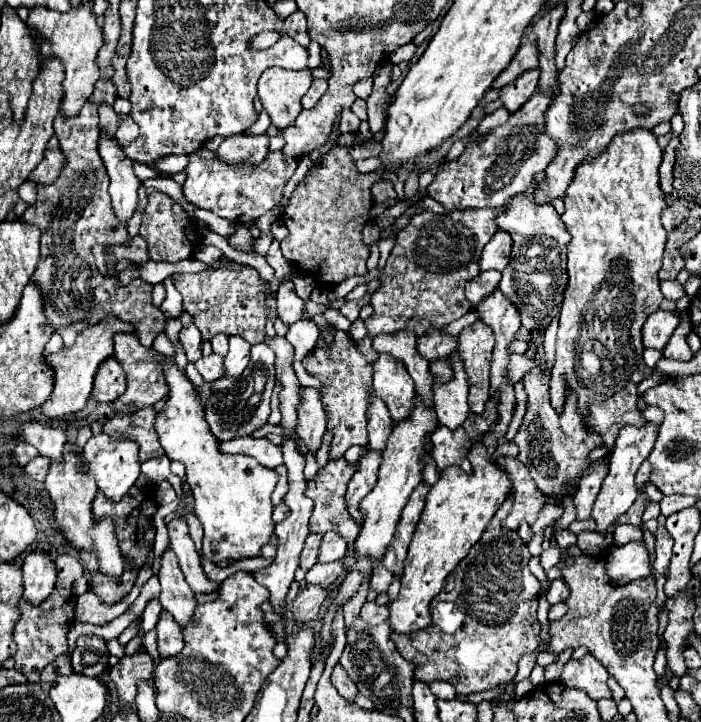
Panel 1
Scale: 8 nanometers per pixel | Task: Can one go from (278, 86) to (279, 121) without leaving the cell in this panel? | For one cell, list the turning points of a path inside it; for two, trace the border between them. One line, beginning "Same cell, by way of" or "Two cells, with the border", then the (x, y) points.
Same cell, by way of (278, 104)

